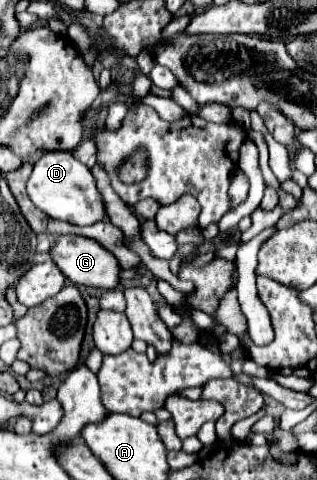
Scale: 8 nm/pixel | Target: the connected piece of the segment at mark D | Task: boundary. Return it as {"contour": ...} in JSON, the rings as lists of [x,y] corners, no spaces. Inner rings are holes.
{"contour":[[[43,152],[43,156],[33,166],[27,194],[31,202],[53,220],[71,222],[77,226],[93,226],[107,218],[103,198],[91,170],[77,162],[71,152]]]}

